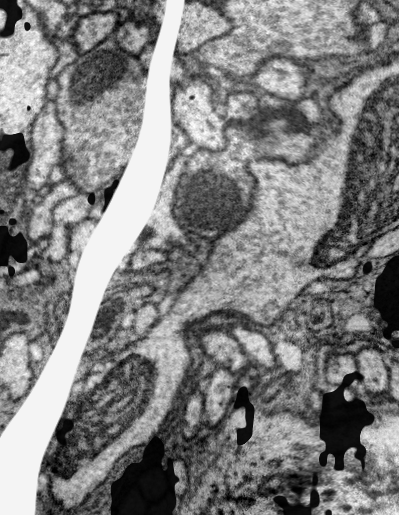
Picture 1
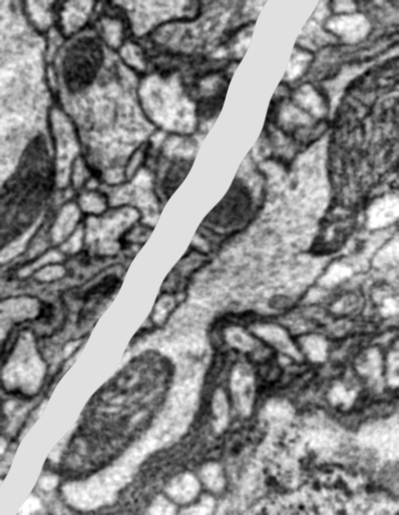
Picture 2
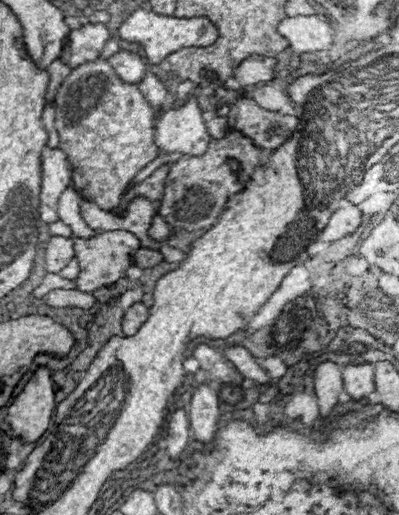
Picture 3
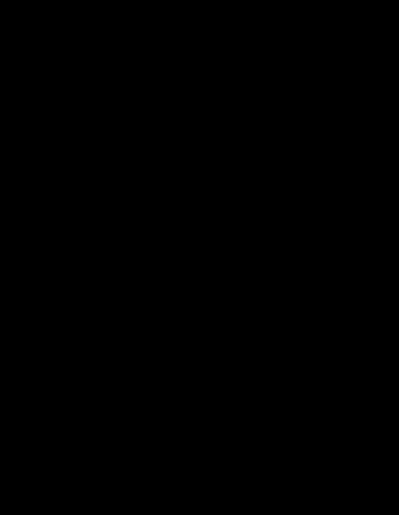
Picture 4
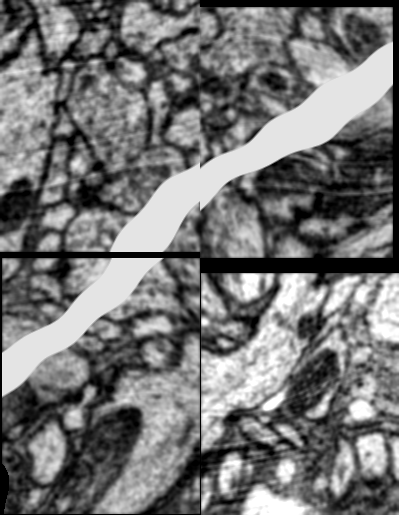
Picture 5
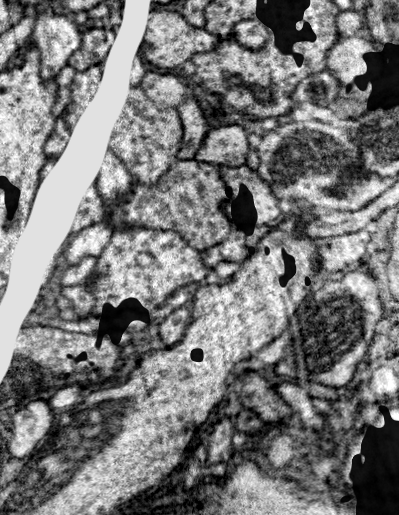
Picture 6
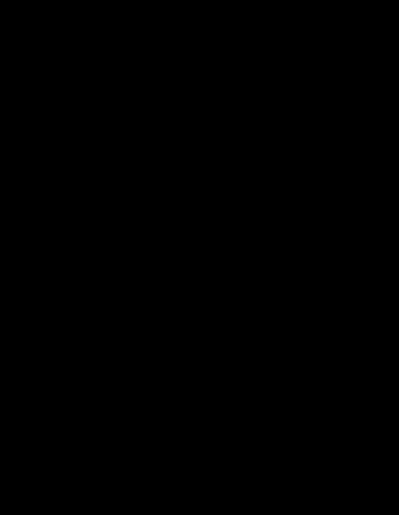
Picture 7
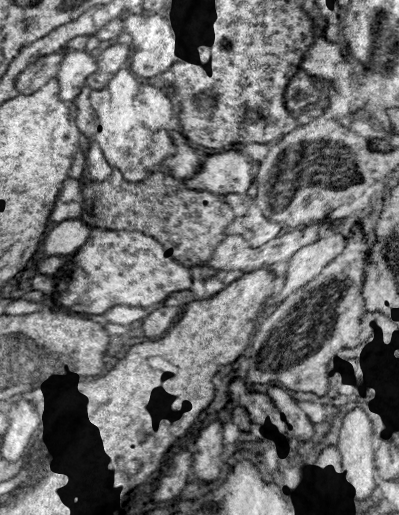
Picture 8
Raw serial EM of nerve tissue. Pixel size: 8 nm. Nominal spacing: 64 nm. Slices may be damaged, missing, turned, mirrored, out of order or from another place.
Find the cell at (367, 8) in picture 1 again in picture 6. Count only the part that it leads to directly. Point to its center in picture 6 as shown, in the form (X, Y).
(351, 22)

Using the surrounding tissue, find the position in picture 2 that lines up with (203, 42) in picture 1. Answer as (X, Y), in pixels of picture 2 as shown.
(161, 20)

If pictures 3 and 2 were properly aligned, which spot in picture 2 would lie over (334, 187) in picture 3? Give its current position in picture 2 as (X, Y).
(368, 183)

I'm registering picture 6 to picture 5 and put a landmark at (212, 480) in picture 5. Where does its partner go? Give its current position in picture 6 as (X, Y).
(205, 442)

